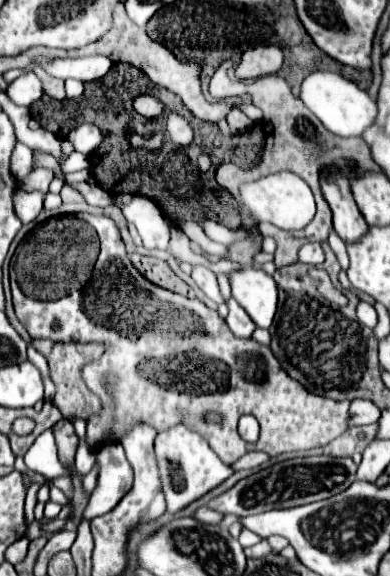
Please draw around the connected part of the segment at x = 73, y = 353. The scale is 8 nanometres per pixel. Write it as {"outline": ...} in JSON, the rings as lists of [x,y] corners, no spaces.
{"outline":[[[33,341],[33,345],[49,361],[51,379],[57,387],[53,403],[59,407],[59,411],[63,413],[65,419],[71,415],[87,419],[89,415],[95,415],[97,411],[101,411],[101,401],[97,399],[97,395],[93,395],[87,389],[87,385],[81,379],[81,367],[93,359],[99,359],[103,353],[103,345],[99,345],[99,343],[67,343],[67,345],[61,345],[61,343],[51,343],[51,341]]]}

